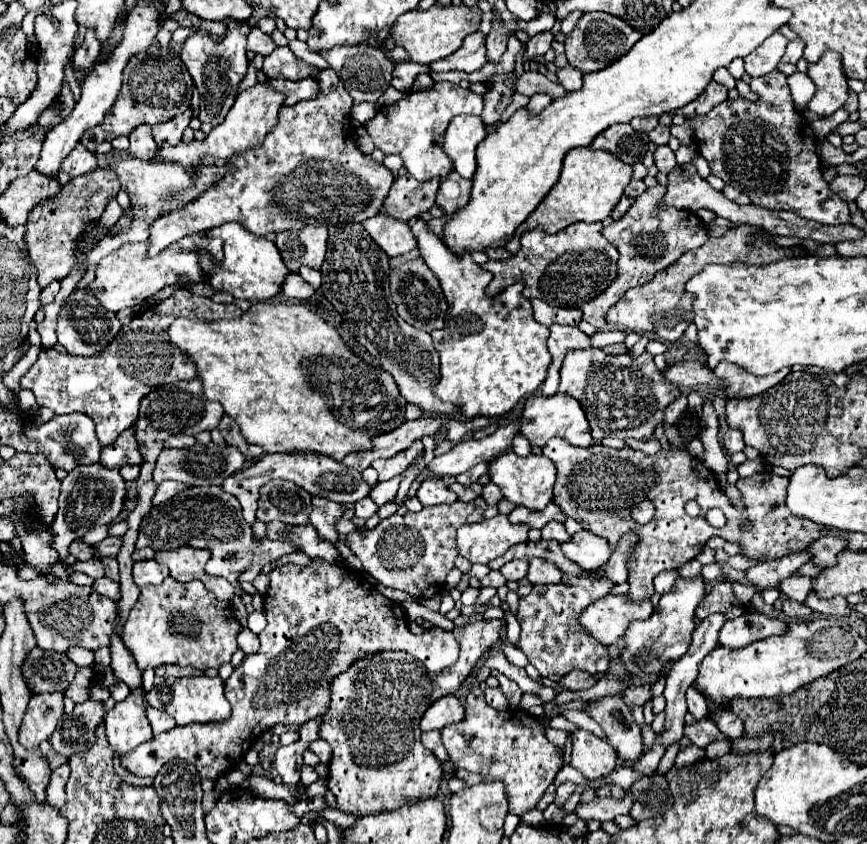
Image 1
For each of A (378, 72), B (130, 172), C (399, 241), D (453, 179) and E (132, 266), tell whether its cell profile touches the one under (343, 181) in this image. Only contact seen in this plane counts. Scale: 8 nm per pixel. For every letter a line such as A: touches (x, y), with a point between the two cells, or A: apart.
A: touches (342, 83)
B: touches (183, 205)
C: touches (370, 217)
D: apart
E: touches (169, 245)

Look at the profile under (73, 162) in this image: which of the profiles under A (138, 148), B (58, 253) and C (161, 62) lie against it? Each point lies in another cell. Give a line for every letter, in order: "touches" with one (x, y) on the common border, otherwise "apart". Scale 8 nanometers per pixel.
A: apart
B: touches (84, 173)
C: touches (87, 147)

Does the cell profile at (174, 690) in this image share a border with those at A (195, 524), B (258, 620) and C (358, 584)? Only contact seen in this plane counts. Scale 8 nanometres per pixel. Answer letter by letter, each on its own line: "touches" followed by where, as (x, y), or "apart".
A: apart
B: apart
C: touches (214, 721)

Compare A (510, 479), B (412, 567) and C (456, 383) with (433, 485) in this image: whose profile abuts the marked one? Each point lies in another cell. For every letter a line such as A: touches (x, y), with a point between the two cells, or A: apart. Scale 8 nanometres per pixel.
A: apart
B: touches (440, 503)
C: apart

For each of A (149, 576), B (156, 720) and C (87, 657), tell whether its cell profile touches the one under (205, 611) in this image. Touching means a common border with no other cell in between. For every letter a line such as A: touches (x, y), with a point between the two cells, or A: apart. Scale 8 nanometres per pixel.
A: touches (154, 584)
B: apart
C: apart

